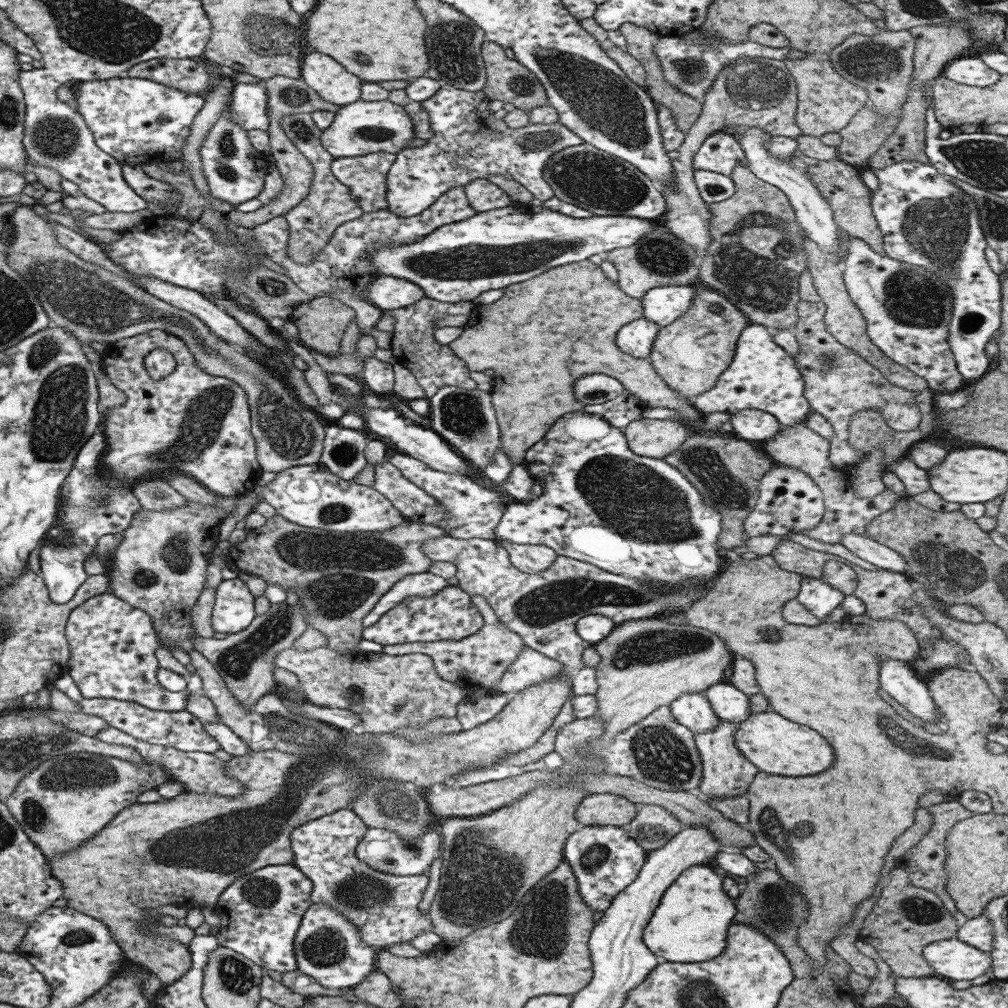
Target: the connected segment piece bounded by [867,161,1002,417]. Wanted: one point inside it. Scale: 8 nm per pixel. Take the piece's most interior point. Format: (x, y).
(926, 220)

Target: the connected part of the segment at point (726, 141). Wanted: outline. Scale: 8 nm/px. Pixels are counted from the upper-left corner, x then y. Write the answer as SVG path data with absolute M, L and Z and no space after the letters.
M726 131L709 135L693 156L693 170L702 169L730 176L736 167L746 167L747 160L736 137Z

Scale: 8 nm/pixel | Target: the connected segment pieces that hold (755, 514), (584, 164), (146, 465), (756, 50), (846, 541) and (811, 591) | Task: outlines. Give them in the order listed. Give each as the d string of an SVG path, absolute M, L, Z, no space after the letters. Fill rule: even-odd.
M775 464L760 479L757 503L744 519L743 529L752 538L762 535L788 536L812 531L823 519L824 511L820 487L807 474Z
M586 143L566 147L552 154L542 174L554 191L554 197L589 210L596 216L633 216L660 221L667 210L665 198L656 182L627 160Z
M155 329L138 336L123 338L123 340L117 341L115 344L105 344L104 354L102 355L101 364L104 372L108 376L108 381L116 386L118 390L126 396L126 402L122 406L113 406L112 408L106 407L107 412L104 414L104 422L102 422L102 434L105 436L107 447L102 455L102 461L100 461L101 471L105 474L105 477L110 480L109 487L126 487L132 488L132 484L138 482L144 478L160 478L162 472L180 472L183 475L189 476L197 480L203 487L206 487L212 493L222 496L242 497L247 492L252 492L260 482L260 476L262 476L263 470L258 463L258 449L256 449L256 439L251 433L251 412L249 411L249 402L244 390L224 376L210 376L210 373L204 372L202 368L198 367L194 356L190 354L190 350L186 348L186 344L177 338L172 336L168 332L164 332L159 329ZM156 348L164 348L172 354L176 362L176 368L174 372L171 372L166 379L160 379L158 381L152 381L152 377L146 372L144 368L144 358L156 350Z
M661 36L657 38L657 45L654 51L661 64L663 77L666 79L666 82L680 92L703 101L705 94L713 87L716 77L731 62L744 57L748 59L768 58L786 62L789 60L786 59L786 56L790 54L791 48L789 46L780 49L772 48L754 42L695 45L694 43L687 43L685 36Z
M846 533L841 543L862 560L867 560L878 569L904 573L906 561L895 550L880 544L877 540L858 533Z
M804 577L801 580L797 602L804 605L814 616L822 622L826 621L830 612L838 605L843 604L845 596L840 590L830 586L822 579Z

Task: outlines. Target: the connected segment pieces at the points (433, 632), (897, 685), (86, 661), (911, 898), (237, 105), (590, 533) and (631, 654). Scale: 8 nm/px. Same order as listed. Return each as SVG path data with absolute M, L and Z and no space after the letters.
M446 585L442 592L430 598L414 596L404 600L382 615L372 626L365 628L362 638L382 646L411 642L456 642L478 632L483 616L471 602L471 597L458 585Z
M886 657L879 662L879 684L894 700L903 704L913 715L941 724L936 716L936 704L931 697L929 685L924 683L907 661Z
M110 593L98 594L72 609L65 626L65 635L71 652L66 672L80 689L82 697L129 700L150 710L166 712L178 712L185 709L190 691L175 693L158 682L156 671L160 666L155 652L162 642L153 627L150 615L143 610L134 608L134 605L124 602Z
M899 866L891 871L888 884L880 891L878 900L874 904L871 913L865 918L862 931L862 942L870 944L876 949L882 960L892 969L897 977L934 977L935 970L926 962L923 957L923 949L938 942L938 940L950 940L957 935L958 924L950 911L943 905L940 897L925 888L914 886L908 874Z
M233 83L230 119L244 130L269 130L268 97L261 83Z
M585 410L569 412L554 421L548 432L526 452L524 461L526 470L535 482L543 486L543 495L529 503L511 503L506 505L501 521L495 530L494 540L508 541L514 544L544 545L552 548L560 556L586 561L598 568L614 574L621 574L638 581L657 584L665 587L680 587L682 582L708 584L714 582L722 570L720 554L723 548L719 544L718 535L721 531L721 516L713 508L704 504L702 495L690 484L690 481L674 466L666 463L663 459L646 458L638 456L630 451L624 431L616 428L604 417L587 413Z
M664 617L632 619L616 625L606 638L594 644L602 660L595 666L599 702L592 717L605 722L603 741L644 720L658 707L689 692L701 692L720 683L724 670L736 656L717 634L700 627L673 624Z

